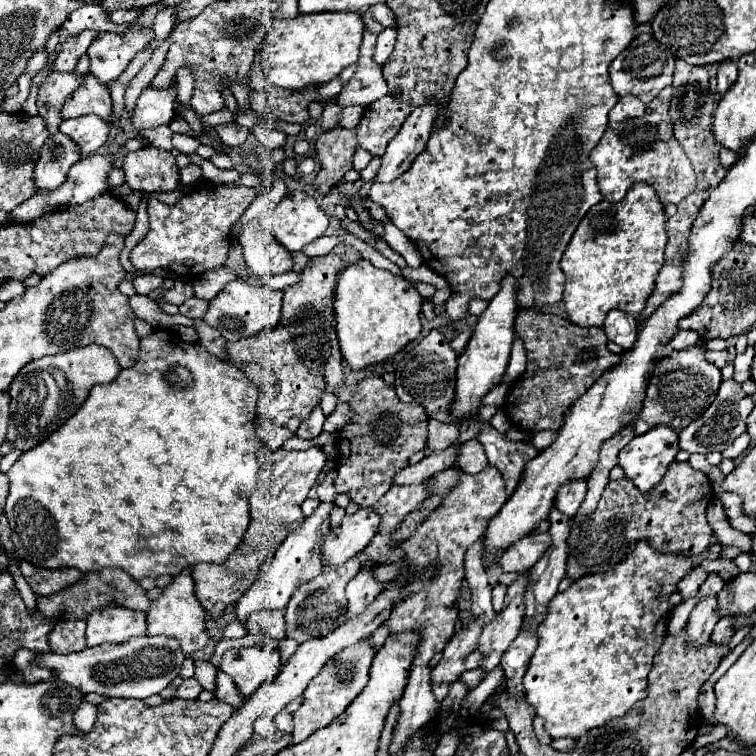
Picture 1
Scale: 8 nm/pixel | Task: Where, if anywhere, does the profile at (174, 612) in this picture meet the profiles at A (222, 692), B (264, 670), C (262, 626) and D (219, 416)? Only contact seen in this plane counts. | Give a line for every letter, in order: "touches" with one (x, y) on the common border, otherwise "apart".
A: apart
B: apart
C: apart
D: touches (181, 571)

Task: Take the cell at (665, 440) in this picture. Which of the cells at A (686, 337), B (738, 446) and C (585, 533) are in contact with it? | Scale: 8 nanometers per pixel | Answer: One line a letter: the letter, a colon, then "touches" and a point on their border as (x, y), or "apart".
A: apart
B: apart
C: touches (654, 485)

